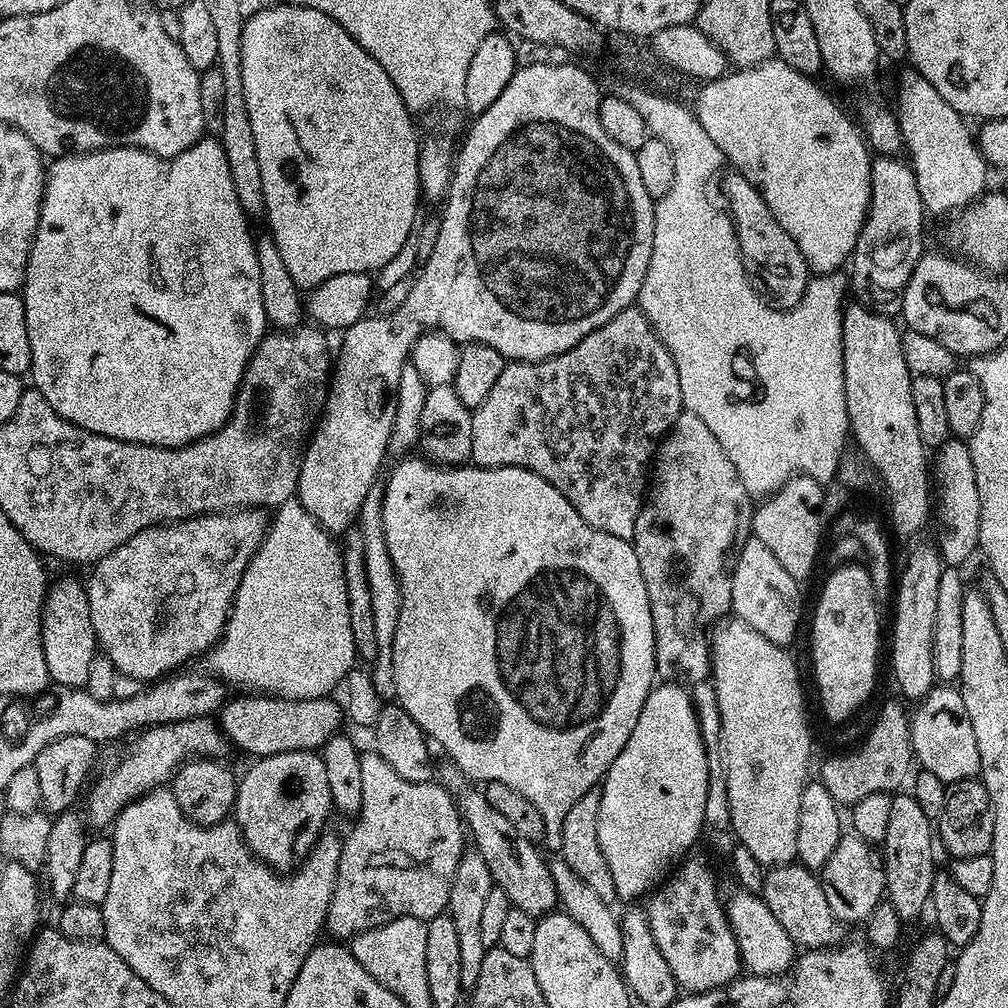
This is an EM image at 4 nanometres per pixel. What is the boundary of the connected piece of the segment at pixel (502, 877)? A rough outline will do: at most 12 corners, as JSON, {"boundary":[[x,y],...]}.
{"boundary":[[455,762],[435,779],[493,885],[537,918],[557,907],[549,863]]}

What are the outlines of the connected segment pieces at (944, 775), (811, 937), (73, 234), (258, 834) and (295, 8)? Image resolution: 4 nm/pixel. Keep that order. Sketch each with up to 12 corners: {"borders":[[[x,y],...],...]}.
{"borders":[[[956,686],[911,709],[912,755],[947,786],[980,774]],[[767,869],[762,899],[801,949],[845,943],[813,869]],[[219,139],[53,159],[31,383],[183,448],[270,325]],[[319,751],[261,756],[236,785],[246,846],[299,868],[332,811]],[[334,18],[245,19],[242,90],[290,278],[411,238],[422,140]]]}

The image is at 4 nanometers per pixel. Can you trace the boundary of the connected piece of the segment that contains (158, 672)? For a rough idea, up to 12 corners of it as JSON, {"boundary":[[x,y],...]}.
{"boundary":[[259,508],[150,526],[96,561],[90,622],[155,682],[215,648]]}

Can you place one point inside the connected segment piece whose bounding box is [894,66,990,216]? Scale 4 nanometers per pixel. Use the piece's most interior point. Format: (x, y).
(950, 170)

